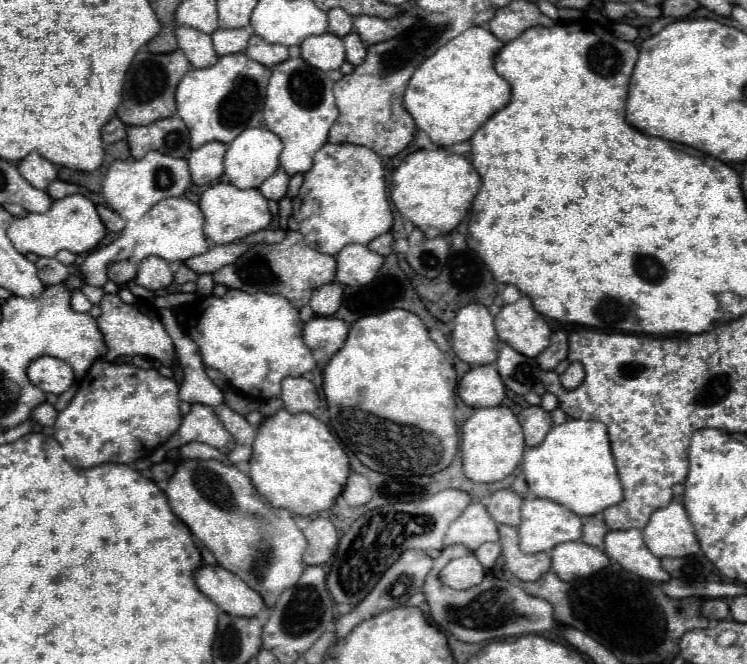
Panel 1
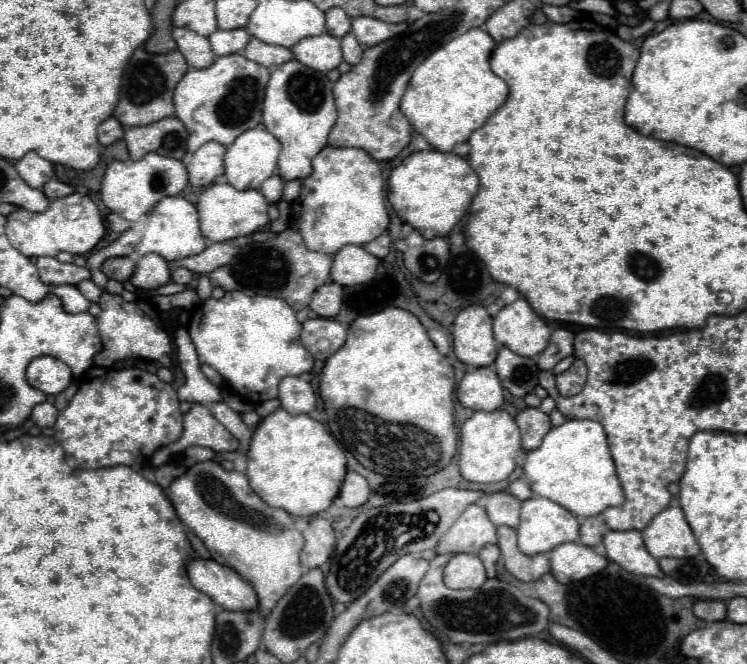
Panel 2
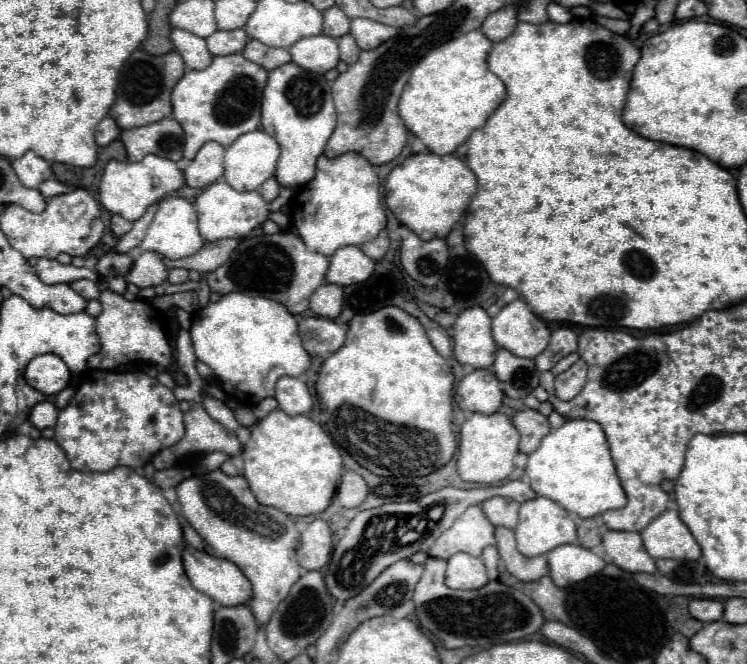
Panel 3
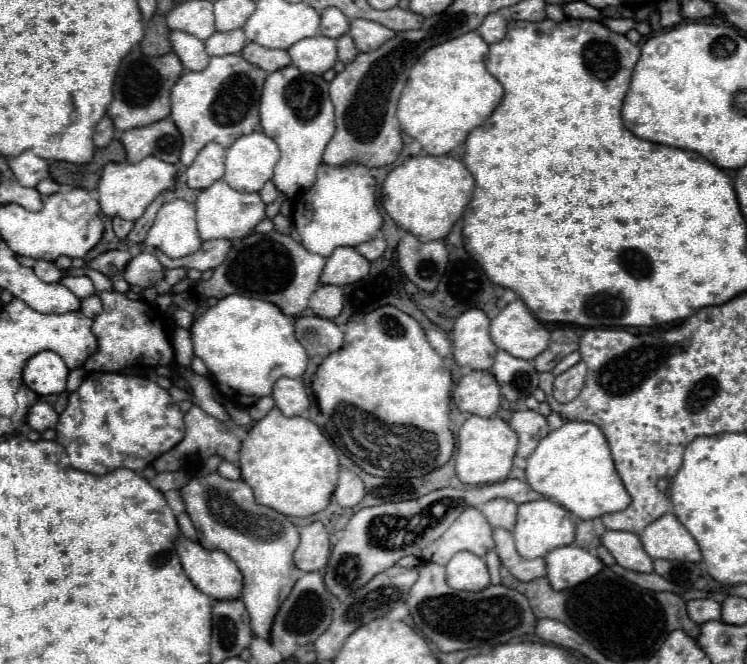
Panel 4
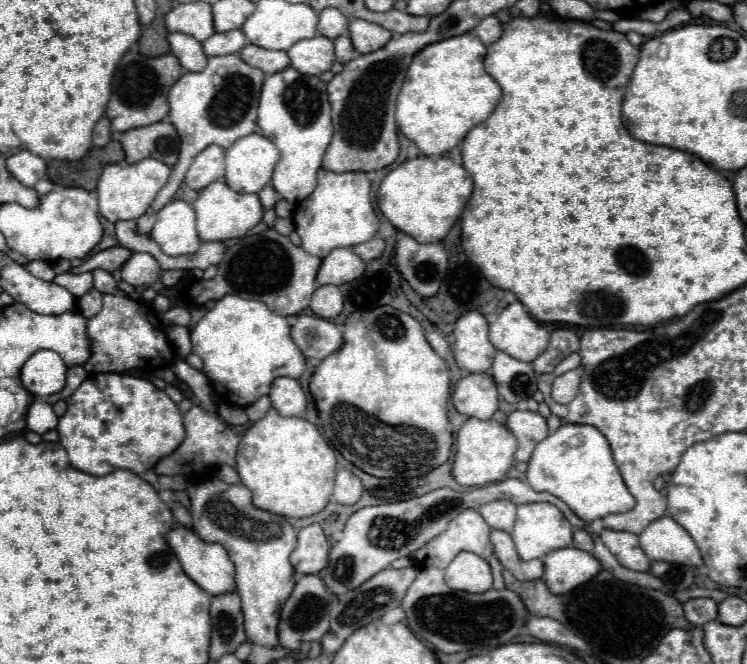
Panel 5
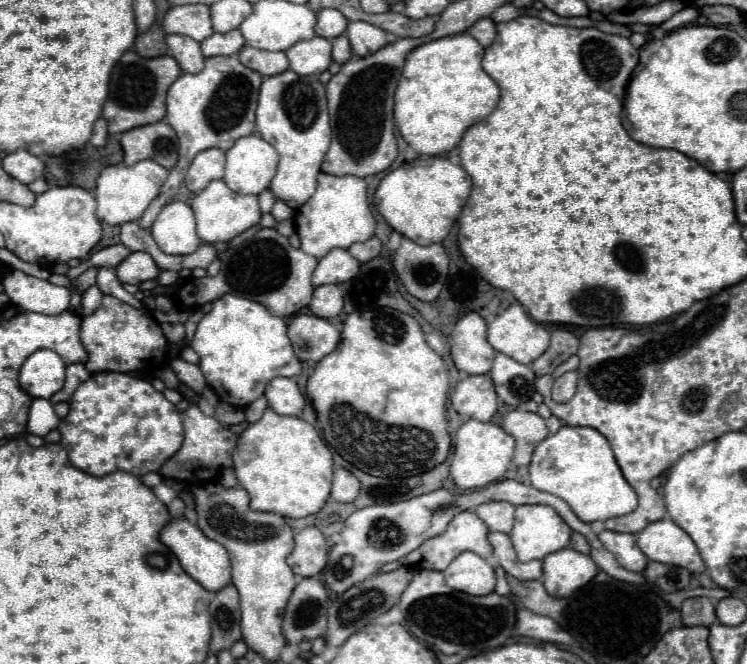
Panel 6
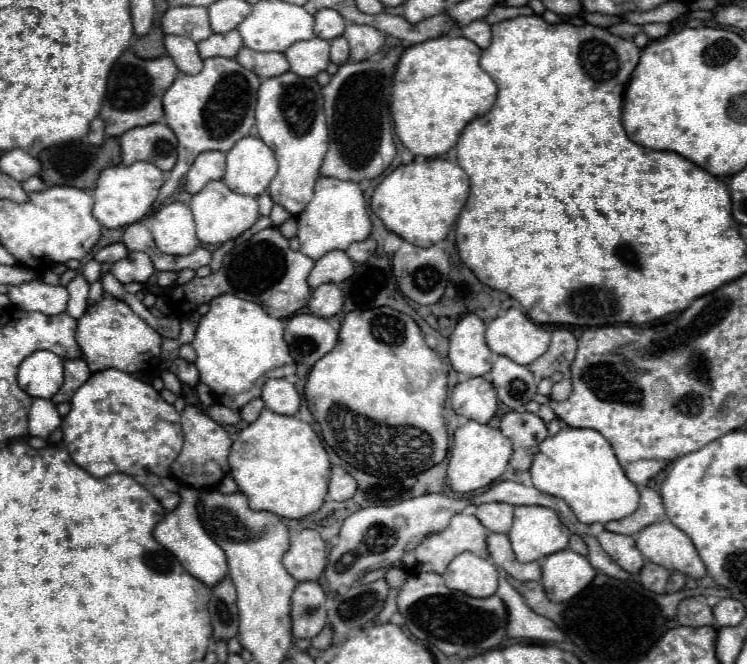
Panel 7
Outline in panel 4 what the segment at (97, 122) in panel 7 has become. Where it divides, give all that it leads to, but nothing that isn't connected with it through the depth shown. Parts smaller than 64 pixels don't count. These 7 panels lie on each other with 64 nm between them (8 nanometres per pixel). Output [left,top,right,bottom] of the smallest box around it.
[94,116,114,146]

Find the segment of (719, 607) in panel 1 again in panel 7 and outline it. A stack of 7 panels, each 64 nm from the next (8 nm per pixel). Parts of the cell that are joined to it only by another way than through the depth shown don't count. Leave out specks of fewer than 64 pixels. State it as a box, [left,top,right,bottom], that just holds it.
[676,596,714,626]

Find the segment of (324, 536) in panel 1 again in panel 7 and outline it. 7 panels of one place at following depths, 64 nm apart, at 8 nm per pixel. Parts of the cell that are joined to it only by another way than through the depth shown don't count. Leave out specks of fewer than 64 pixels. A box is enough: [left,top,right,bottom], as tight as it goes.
[284,528,326,580]

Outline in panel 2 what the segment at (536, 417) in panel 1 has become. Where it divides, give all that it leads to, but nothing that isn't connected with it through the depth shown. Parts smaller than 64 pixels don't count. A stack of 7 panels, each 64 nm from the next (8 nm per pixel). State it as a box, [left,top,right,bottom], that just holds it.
[516,408,552,450]

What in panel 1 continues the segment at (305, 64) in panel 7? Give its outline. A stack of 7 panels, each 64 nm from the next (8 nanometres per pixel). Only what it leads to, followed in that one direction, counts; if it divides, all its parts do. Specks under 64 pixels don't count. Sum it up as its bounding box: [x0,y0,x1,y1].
[300,32,344,72]

